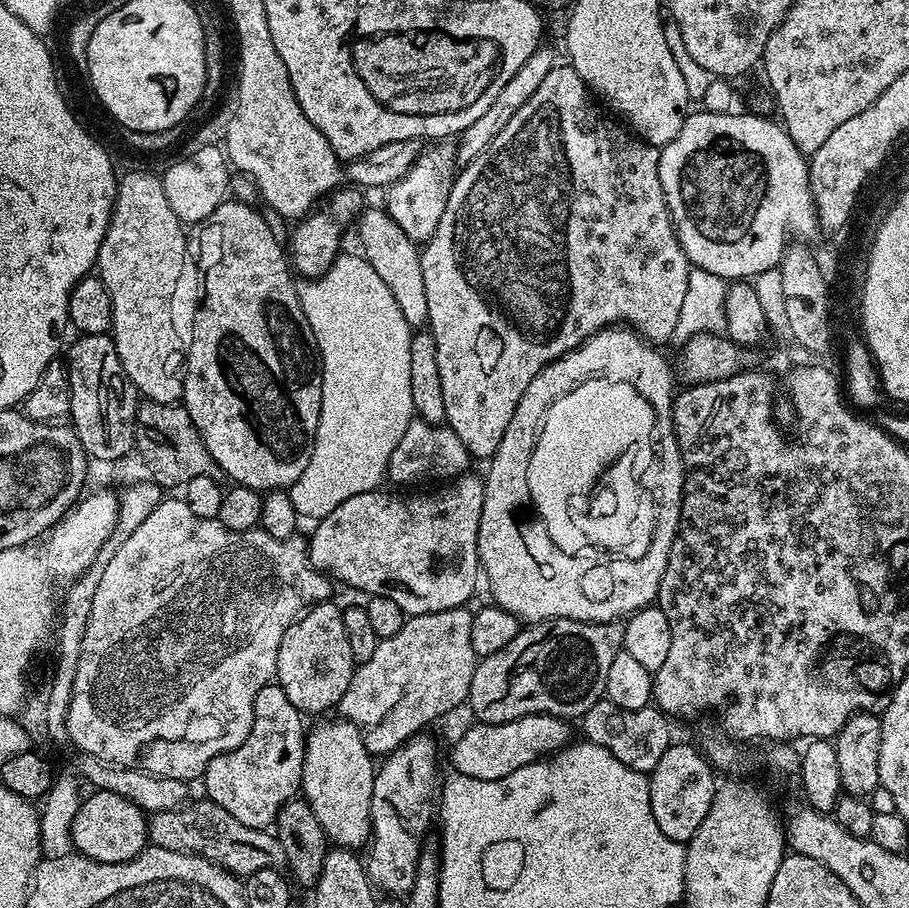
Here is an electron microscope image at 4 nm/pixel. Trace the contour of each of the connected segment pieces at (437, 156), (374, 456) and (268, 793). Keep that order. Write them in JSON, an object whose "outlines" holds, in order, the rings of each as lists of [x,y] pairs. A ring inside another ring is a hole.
{"outlines":[[[[440,142],[437,148],[421,151],[415,164],[405,176],[387,189],[388,204],[386,211],[389,216],[402,226],[402,230],[410,239],[417,242],[427,242],[436,233],[438,222],[446,210],[446,202],[454,179],[454,148],[451,143]]],[[[340,254],[324,274],[316,279],[305,279],[298,288],[300,305],[306,314],[306,322],[310,322],[310,330],[314,330],[314,338],[320,351],[322,410],[314,438],[314,450],[310,454],[310,462],[306,462],[306,470],[302,470],[302,478],[298,478],[298,482],[294,482],[292,487],[287,489],[287,494],[290,502],[294,502],[297,517],[313,516],[313,521],[316,522],[319,522],[324,516],[328,516],[330,510],[334,510],[334,506],[342,506],[342,502],[346,502],[346,498],[350,498],[354,494],[377,491],[383,485],[380,483],[385,483],[388,456],[394,454],[394,446],[398,446],[402,434],[406,434],[408,423],[414,419],[414,409],[410,398],[410,342],[414,335],[413,329],[408,327],[406,318],[402,318],[402,310],[398,310],[398,302],[394,302],[394,294],[390,294],[386,282],[382,282],[382,278],[378,278],[374,266],[370,266],[363,255],[355,255]]],[[[278,683],[267,684],[258,690],[258,698],[254,698],[254,722],[246,742],[218,758],[214,758],[206,766],[202,777],[202,783],[206,791],[207,799],[213,800],[222,810],[230,810],[238,822],[246,826],[267,829],[275,821],[278,810],[288,800],[293,799],[301,791],[300,779],[302,778],[302,766],[304,765],[304,746],[306,743],[305,717],[286,698],[286,690]]]]}

